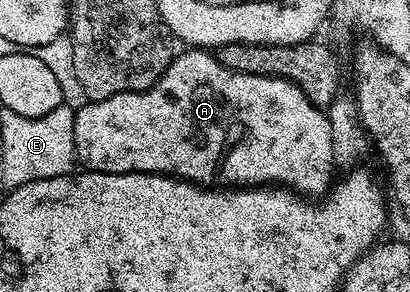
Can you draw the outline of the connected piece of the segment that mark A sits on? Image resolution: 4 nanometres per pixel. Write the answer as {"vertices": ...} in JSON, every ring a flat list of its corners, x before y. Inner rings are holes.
{"vertices":[[186,49,186,52,175,54,174,58,170,60,168,69,160,77,160,81,156,81,156,85,152,85,147,91,129,91,128,93,116,93,107,99,95,99,88,101,84,106,77,108,74,113,74,140,76,145,80,148,81,162,86,162,85,166,92,171,103,171,104,173,148,173,149,175,168,175,177,177,179,179,186,179,190,183,197,183,199,185,221,185,226,189,245,189,247,187,265,187,267,185,277,185,285,187,292,191,297,191,303,197,322,197,331,190,332,184,336,179,336,166,332,155,332,128,329,125,329,117,323,108,317,107,312,101,308,101,308,97,299,89,296,84,287,79,277,79,276,77,256,77,252,73,236,73,232,69,228,69,224,65,220,65,217,54,211,53,206,49]]}

